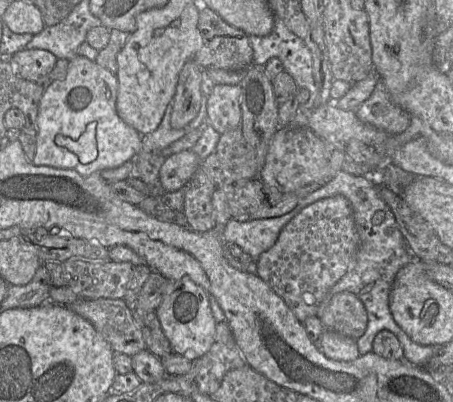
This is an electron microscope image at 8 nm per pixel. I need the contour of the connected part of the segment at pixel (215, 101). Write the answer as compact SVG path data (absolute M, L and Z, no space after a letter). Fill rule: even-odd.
M216 84L207 100L207 121L220 135L241 127L239 85Z

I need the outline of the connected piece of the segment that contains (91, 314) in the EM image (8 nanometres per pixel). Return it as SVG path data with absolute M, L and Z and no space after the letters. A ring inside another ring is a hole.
M79 299L64 306L89 321L114 353L132 357L146 349L142 333L124 299Z

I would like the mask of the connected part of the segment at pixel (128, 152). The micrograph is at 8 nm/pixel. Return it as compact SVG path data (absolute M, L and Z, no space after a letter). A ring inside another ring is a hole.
M84 56L70 60L65 79L51 82L40 100L35 166L74 169L88 177L118 168L140 151L142 136L125 123L116 111L118 78Z

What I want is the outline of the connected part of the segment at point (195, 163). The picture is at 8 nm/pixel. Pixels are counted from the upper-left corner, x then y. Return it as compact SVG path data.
M185 150L167 157L160 170L160 182L164 190L174 192L184 187L201 162L192 150Z

